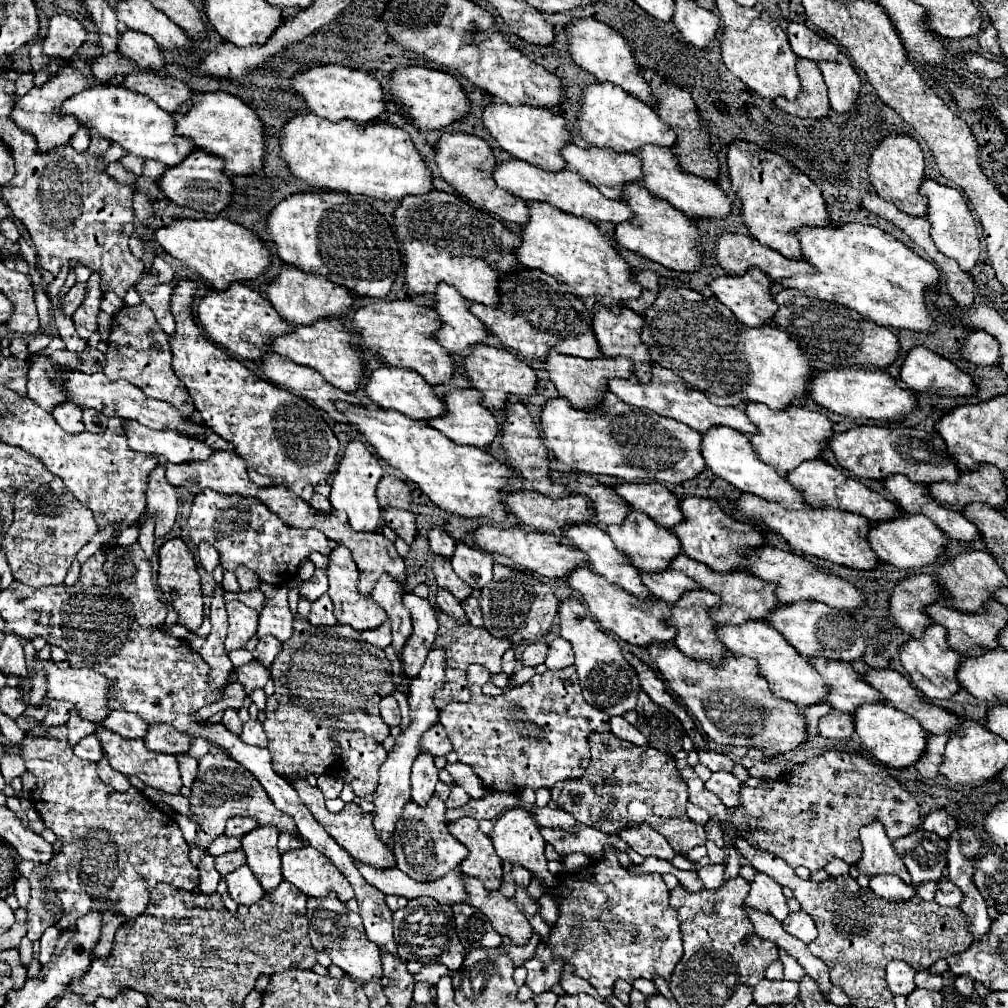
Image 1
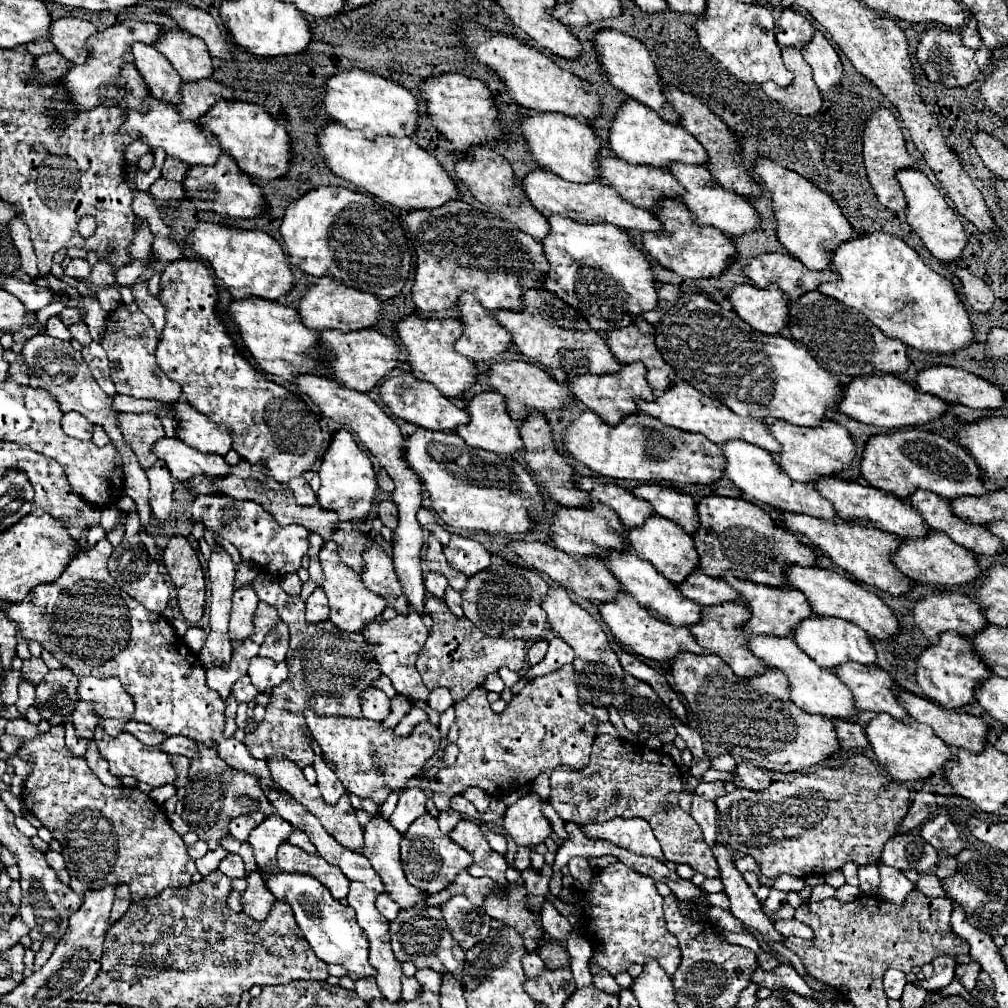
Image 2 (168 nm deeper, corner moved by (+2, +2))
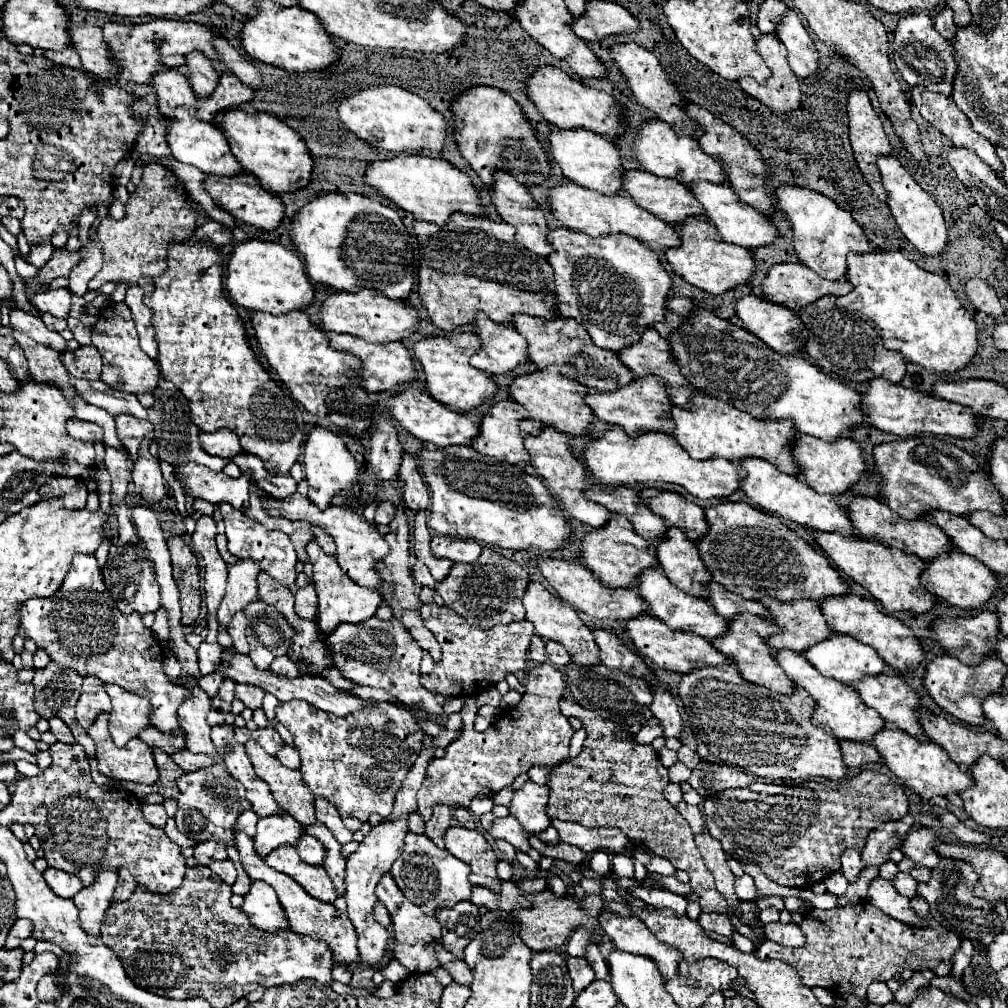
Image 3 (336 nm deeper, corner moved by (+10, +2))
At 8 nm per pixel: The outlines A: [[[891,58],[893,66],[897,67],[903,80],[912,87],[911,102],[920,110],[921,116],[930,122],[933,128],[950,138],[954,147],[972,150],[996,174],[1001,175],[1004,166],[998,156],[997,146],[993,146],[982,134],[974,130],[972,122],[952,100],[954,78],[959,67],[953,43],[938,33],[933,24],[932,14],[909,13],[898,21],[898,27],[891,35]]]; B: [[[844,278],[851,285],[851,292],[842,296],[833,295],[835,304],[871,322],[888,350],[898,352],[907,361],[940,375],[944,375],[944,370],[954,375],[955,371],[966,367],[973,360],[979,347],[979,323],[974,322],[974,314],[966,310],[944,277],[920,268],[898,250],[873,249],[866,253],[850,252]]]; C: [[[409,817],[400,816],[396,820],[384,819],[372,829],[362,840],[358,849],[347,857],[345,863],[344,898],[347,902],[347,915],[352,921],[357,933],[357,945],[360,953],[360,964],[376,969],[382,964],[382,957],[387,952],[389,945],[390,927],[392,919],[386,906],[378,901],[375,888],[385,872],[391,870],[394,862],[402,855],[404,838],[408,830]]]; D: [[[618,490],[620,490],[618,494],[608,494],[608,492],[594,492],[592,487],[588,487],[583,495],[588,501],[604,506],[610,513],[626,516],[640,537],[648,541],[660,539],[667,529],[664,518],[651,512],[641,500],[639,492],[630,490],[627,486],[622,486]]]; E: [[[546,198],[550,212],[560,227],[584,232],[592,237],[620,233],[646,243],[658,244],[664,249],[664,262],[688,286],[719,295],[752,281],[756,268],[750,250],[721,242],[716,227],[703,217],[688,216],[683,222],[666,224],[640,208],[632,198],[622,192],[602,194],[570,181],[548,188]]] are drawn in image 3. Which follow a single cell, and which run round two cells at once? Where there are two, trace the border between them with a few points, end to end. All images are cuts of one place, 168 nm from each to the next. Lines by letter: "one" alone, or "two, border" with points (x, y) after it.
A: two, border (912, 87), (922, 85), (930, 91), (950, 96)
B: one
C: two, border (377, 900), (374, 903), (371, 915), (389, 929)
D: one
E: two, border (673, 225), (679, 243), (664, 249)

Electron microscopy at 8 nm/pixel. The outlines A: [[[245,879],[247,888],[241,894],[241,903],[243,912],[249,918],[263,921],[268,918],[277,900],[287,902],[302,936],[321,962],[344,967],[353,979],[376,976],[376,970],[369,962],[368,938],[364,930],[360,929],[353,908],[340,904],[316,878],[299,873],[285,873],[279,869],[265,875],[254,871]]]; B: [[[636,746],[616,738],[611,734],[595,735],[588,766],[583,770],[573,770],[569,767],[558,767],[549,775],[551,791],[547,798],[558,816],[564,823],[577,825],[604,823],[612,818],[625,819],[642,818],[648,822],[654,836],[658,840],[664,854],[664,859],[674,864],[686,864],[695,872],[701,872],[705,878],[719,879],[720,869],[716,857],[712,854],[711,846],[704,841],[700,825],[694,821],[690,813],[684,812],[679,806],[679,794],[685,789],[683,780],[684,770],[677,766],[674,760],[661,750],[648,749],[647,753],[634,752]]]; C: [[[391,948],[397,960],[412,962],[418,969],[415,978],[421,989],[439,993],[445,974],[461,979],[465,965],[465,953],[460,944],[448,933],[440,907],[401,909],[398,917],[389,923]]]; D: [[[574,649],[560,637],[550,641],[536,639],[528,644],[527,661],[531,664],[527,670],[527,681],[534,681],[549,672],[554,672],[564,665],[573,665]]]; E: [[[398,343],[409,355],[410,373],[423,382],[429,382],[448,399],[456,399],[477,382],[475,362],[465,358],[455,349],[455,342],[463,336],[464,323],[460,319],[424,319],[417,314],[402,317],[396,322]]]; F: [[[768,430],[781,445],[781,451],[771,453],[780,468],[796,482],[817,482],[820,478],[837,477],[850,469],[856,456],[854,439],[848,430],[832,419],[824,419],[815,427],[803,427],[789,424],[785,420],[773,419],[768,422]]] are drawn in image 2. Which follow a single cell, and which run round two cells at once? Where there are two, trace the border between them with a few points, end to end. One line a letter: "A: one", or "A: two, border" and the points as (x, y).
A: two, border (263, 875), (265, 886), (277, 899)
B: one
C: two, border (418, 969), (429, 967), (443, 975)
D: two, border (549, 641), (545, 655), (531, 665)
E: one
F: one

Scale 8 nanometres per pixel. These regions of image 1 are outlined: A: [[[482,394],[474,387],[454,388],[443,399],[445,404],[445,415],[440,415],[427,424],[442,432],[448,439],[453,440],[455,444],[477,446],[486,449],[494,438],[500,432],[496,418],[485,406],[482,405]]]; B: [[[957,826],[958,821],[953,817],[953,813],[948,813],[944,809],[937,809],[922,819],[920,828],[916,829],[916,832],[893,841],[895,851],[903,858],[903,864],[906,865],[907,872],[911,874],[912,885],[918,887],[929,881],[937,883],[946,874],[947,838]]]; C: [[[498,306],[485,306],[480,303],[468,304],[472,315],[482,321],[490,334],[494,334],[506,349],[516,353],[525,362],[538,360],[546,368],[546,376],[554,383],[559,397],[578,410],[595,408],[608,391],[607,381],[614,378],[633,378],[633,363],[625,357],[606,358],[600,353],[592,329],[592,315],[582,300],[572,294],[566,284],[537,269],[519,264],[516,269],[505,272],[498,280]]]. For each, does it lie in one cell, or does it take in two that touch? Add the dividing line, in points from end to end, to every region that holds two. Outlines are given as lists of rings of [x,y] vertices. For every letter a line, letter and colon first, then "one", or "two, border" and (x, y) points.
A: one
B: two, border (920, 828), (930, 832), (933, 831), (946, 839)
C: two, border (602, 356), (586, 358), (551, 349), (541, 363)

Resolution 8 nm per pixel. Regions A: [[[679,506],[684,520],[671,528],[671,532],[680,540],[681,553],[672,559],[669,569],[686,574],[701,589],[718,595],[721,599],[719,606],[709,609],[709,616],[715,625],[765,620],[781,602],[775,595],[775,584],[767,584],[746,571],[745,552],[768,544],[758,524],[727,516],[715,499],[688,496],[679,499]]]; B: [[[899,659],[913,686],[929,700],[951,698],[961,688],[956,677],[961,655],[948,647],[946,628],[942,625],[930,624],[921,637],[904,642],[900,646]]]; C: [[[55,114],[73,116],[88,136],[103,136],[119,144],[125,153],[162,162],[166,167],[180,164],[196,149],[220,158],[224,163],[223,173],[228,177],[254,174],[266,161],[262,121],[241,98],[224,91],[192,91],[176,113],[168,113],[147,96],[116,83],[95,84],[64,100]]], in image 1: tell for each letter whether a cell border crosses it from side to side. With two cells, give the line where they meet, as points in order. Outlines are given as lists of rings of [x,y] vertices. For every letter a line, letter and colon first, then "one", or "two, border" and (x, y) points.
A: two, border (681, 553), (683, 552), (705, 563), (716, 571), (745, 570)
B: one
C: two, border (171, 113), (170, 116), (174, 122), (176, 132), (189, 139), (197, 148)

